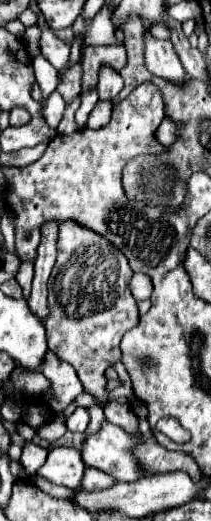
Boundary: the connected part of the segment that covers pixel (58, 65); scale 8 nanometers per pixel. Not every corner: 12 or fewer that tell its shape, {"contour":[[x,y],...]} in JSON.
{"contour":[[53,31],[41,35],[41,55],[57,69],[69,65],[70,46]]}

